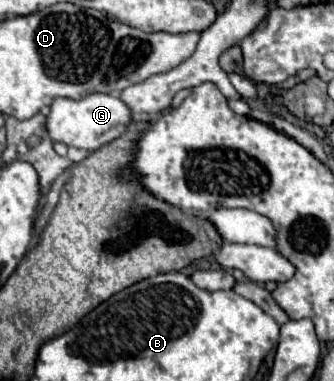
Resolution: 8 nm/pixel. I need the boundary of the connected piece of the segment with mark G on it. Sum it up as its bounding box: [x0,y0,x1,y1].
[47,93,133,151]

